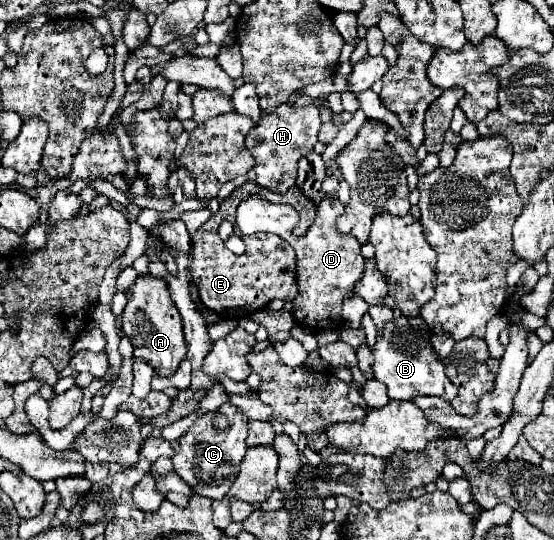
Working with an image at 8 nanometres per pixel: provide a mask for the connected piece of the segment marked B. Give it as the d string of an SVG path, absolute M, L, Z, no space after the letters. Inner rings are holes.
M400 315L398 319L388 321L376 335L376 345L372 349L374 379L382 381L388 387L388 397L396 401L410 401L418 395L436 395L446 401L454 399L456 387L444 373L442 361L436 357L432 347L432 333L424 319Z

